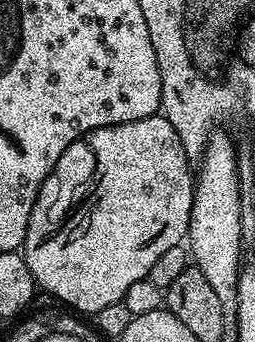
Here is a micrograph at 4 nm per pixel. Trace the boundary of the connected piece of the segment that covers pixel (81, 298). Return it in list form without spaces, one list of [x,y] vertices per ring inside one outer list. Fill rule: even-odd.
[[[164,115],[145,117],[142,121],[128,121],[125,125],[100,130],[99,135],[92,138],[91,144],[95,155],[93,180],[85,196],[75,203],[73,225],[63,229],[57,237],[45,241],[39,229],[41,202],[37,200],[35,213],[29,216],[31,229],[27,229],[23,246],[25,262],[27,267],[31,267],[31,275],[38,286],[81,315],[96,315],[103,311],[103,307],[124,301],[127,290],[139,283],[139,279],[148,277],[155,259],[159,259],[167,247],[175,247],[186,240],[195,184],[193,169],[189,167],[191,159],[186,155],[183,143],[179,143],[175,127],[167,123]]]

